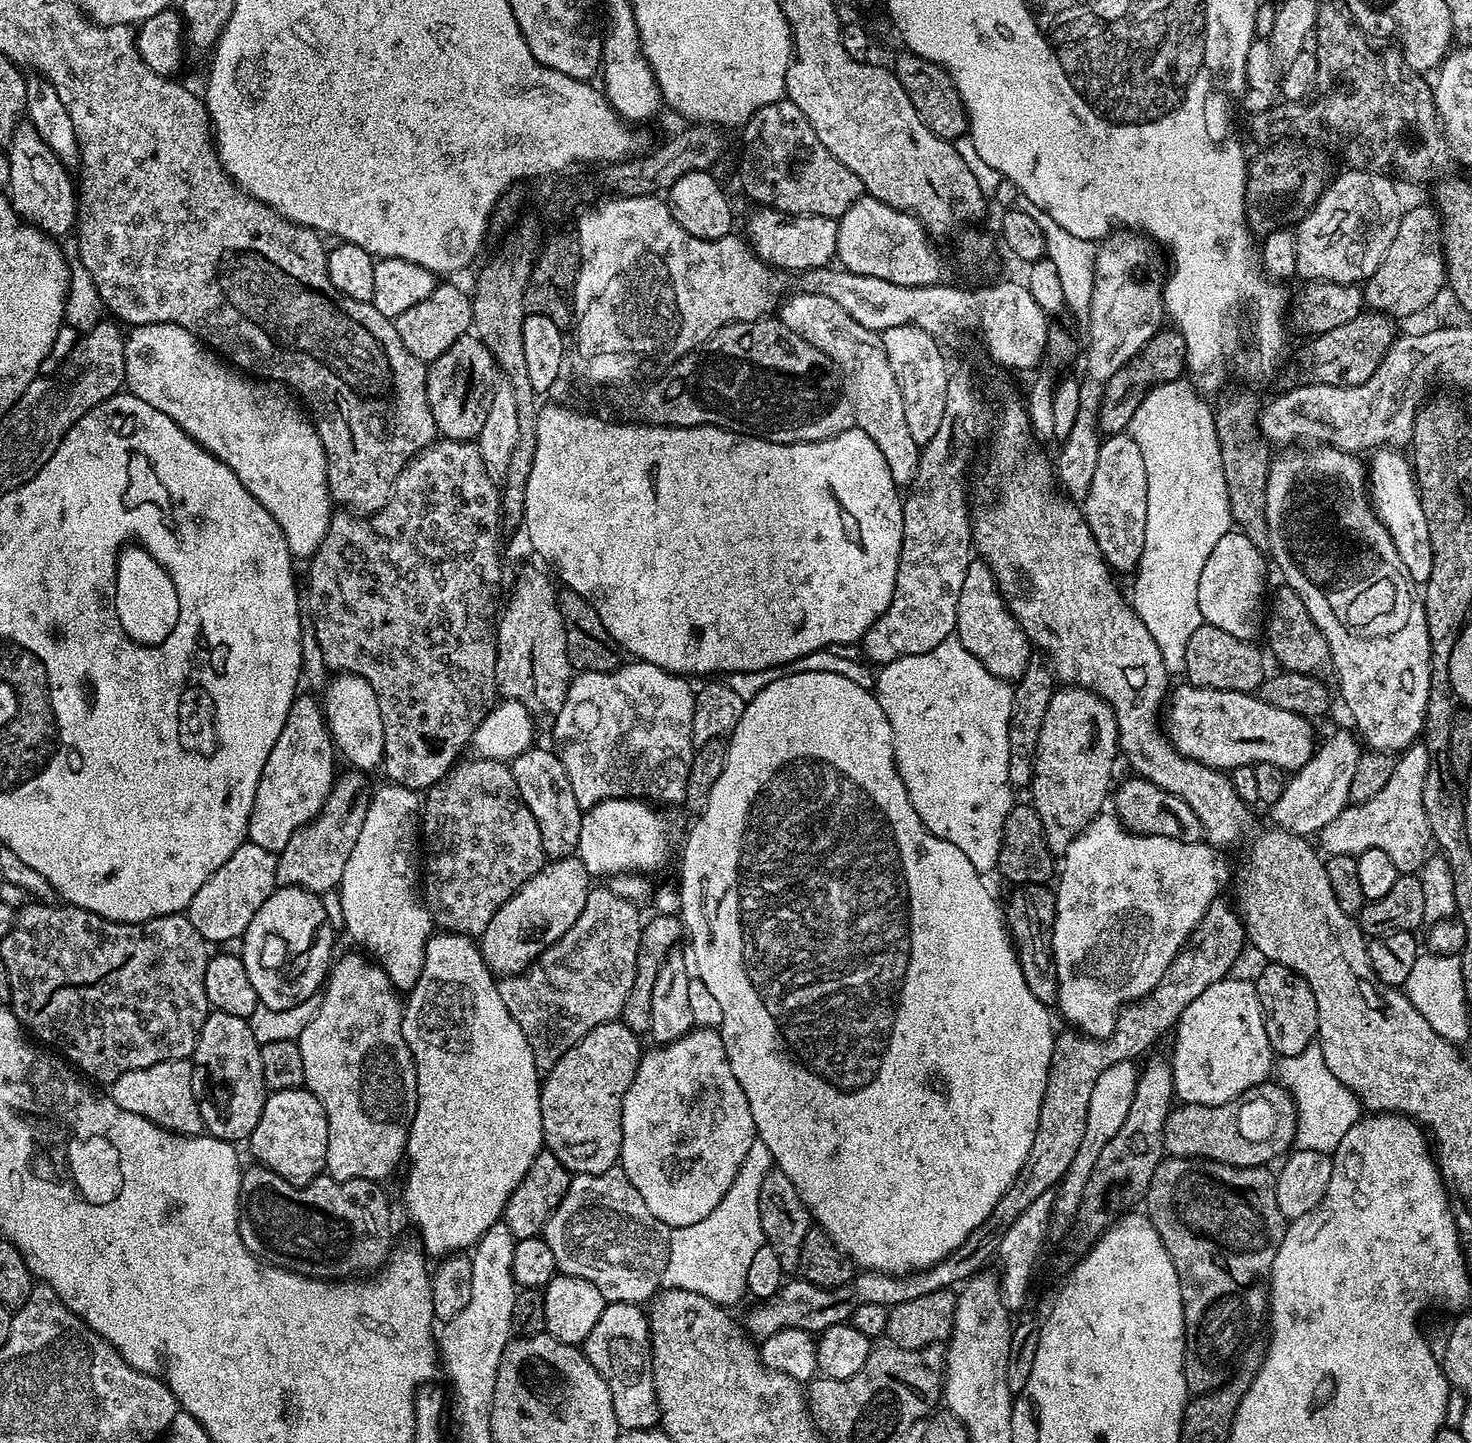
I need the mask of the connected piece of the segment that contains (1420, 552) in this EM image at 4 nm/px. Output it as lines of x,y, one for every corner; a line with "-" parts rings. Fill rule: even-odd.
1385,446
1382,448
1377,448
1375,451
1371,453
1372,456
1372,464
1370,460
1370,467
1367,469
1366,472
1366,480
1367,483
1370,485
1370,500
1371,503
1374,505
1374,511
1382,521
1382,523
1386,526
1386,530
1390,534
1390,538
1394,542
1394,546
1398,550
1398,554
1404,559
1408,566
1408,575
1413,577
1415,583
1417,585
1423,586
1427,584
1428,579
1430,578
1430,566
1432,565
1432,547
1430,546
1430,534
1428,532
1420,532
1420,530
1428,530
1428,523
1426,522
1426,514
1422,514
1422,506
1420,505
1420,490
1416,487
1416,478
1412,470
1412,465
1410,463
1409,457
1407,455
1404,456
1402,453
1403,451
1397,450
1395,447
1392,446

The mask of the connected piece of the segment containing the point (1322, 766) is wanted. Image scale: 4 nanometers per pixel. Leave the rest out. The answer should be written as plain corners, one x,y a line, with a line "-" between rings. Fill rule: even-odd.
1351,731
1340,732
1328,741
1321,743
1313,752
1310,762
1288,777
1286,790
1282,790
1282,798
1270,805
1271,823
1283,832
1293,832
1305,838
1318,834
1350,803
1350,782
1354,778
1354,770
1358,770
1358,762
1362,755
1362,744

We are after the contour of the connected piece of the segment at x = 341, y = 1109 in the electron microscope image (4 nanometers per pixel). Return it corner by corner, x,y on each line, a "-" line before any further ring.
359,951
344,956
331,965
328,979
322,989
321,1005
317,1013
307,1023
302,1031
298,1043
302,1050
302,1070
304,1071
304,1087
313,1092
322,1102
322,1110
326,1110
326,1122
328,1123
328,1141
326,1142
326,1162
324,1163
327,1175
336,1180
374,1180
384,1182
384,1179
399,1166
400,1160
405,1159
408,1146
408,1135
416,1109
416,1067
414,1058
406,1046
406,1038
402,1038
402,1018
404,1017
404,1005
402,996
390,978
383,971
376,960
361,954

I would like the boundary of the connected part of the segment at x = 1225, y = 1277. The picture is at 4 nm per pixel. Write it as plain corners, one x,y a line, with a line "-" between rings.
1168,1156
1154,1170
1154,1178
1150,1178
1146,1215
1154,1230
1158,1230
1170,1262
1174,1262
1182,1294
1184,1373
1189,1393
1221,1388
1233,1371
1238,1353
1253,1339
1252,1331
1265,1319
1274,1254
1278,1254
1286,1227
1275,1188
1276,1177
1271,1167
1243,1168
1217,1160
1192,1160
1189,1156

